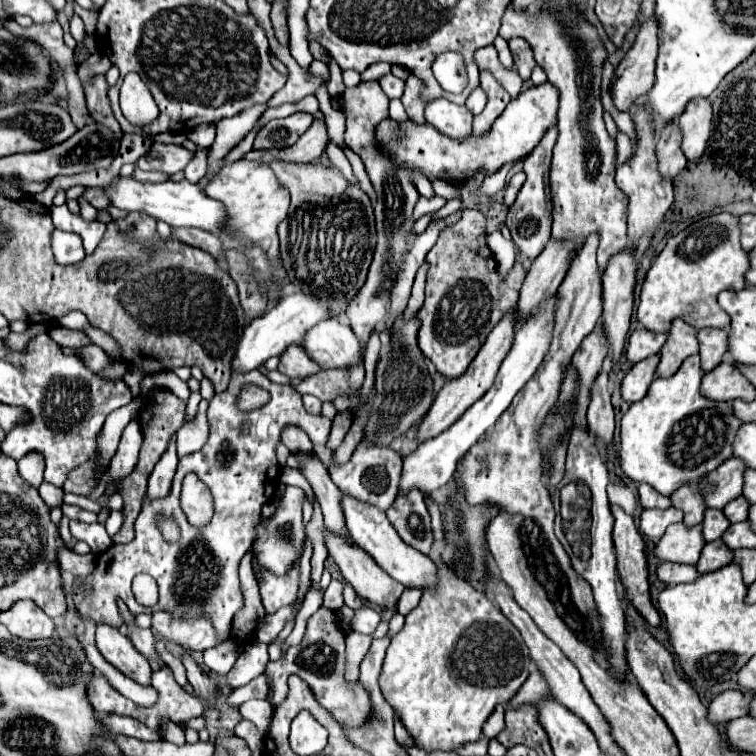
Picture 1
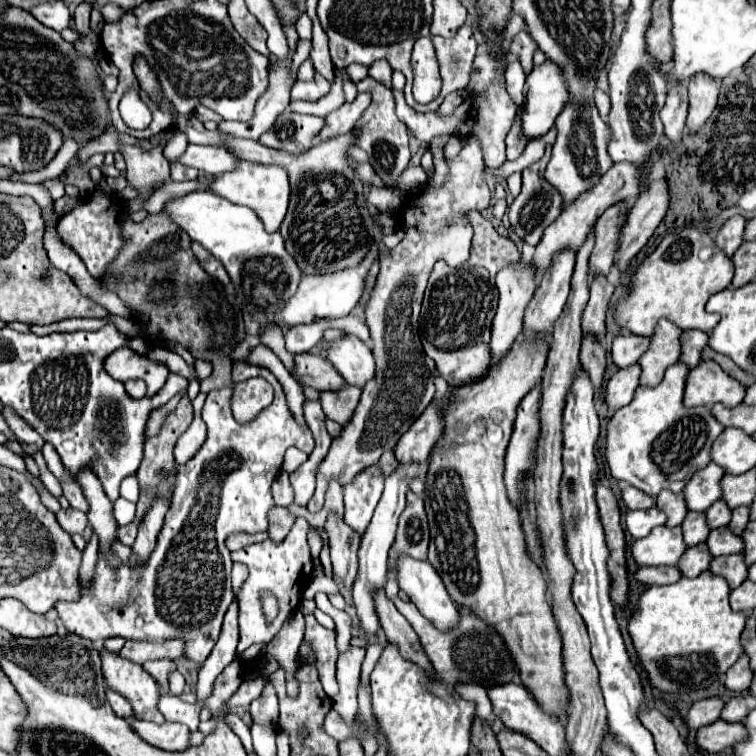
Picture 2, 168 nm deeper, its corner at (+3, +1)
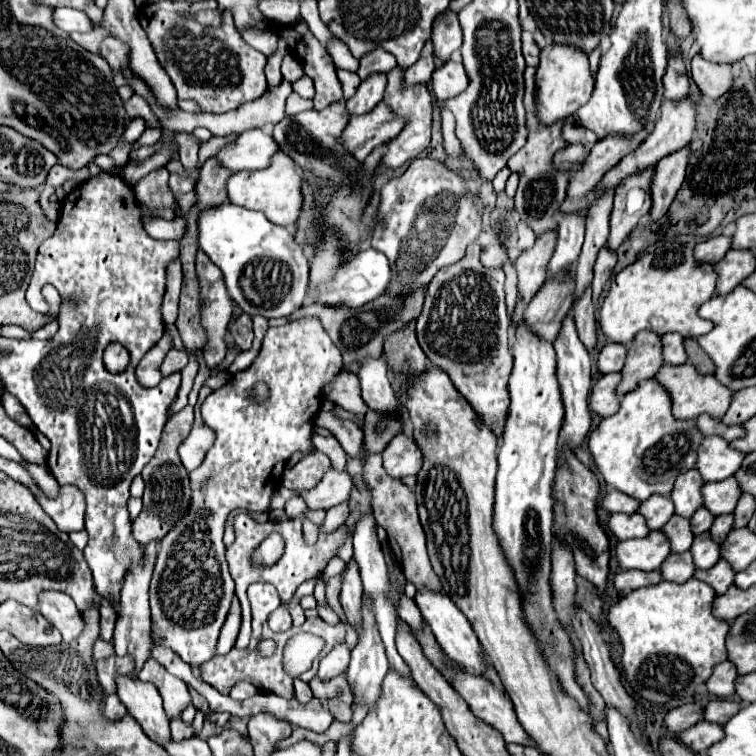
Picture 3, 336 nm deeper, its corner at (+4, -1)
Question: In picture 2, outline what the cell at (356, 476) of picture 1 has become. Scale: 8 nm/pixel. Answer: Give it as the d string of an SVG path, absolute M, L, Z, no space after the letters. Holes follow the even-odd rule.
M378 464L364 468L350 484L344 486L344 522L358 534L362 534L370 524L382 490L384 474Z

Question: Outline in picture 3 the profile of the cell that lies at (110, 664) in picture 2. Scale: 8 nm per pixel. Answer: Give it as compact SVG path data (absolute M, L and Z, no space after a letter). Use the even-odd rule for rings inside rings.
M129 676L117 678L117 686L117 696L125 704L127 712L139 722L143 732L159 746L165 746L171 740L169 718L165 718L165 710L161 710L161 696L157 690L147 682Z

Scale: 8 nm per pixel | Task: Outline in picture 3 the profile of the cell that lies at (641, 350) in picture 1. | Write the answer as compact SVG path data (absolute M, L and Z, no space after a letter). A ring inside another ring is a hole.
M615 342L605 344L603 350L599 352L599 358L597 358L597 370L601 374L619 372L621 366L625 364L625 354L627 354L627 348L625 346L615 344Z

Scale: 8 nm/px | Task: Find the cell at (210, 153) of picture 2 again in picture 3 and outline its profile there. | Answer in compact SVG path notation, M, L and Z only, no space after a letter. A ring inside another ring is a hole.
M261 128L245 130L237 142L225 146L217 158L233 172L239 170L259 170L271 164L273 154L279 150L271 134L265 134Z

